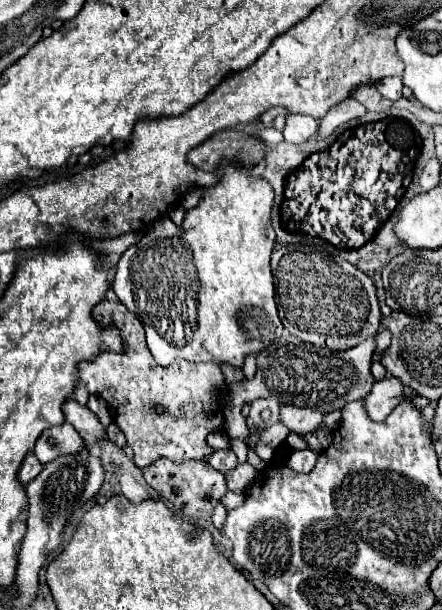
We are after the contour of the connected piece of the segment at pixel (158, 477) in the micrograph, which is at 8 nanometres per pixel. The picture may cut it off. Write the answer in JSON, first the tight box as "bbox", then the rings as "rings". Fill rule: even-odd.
{"bbox":[143,458,227,520],"rings":[[[161,458],[155,464],[143,468],[143,476],[153,490],[157,490],[165,500],[173,504],[173,508],[179,514],[187,518],[211,520],[215,506],[221,504],[221,498],[227,492],[225,476],[221,472],[215,472],[215,468],[211,468],[207,462],[197,462],[197,460],[187,460],[183,464],[177,464],[167,458]]]}

